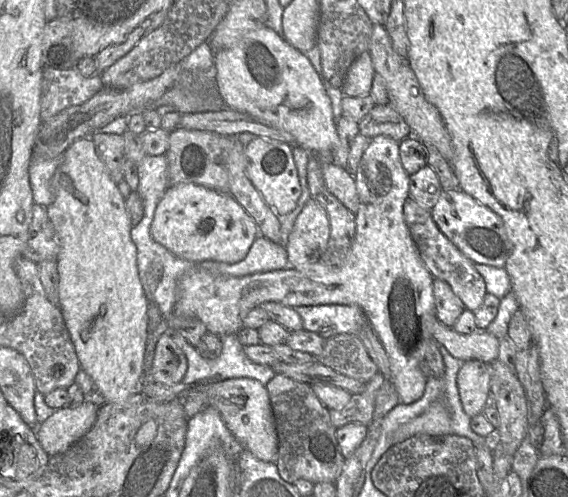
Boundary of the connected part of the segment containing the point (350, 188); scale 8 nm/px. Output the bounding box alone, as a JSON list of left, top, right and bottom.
[322,164,359,215]

